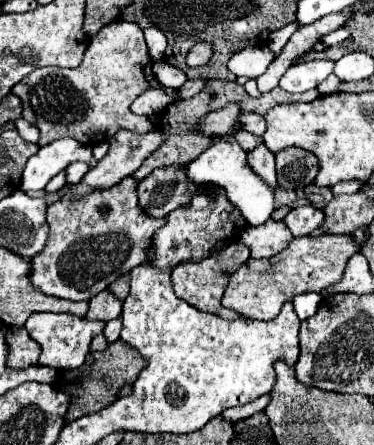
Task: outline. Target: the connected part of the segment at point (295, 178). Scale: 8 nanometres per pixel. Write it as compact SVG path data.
M284 148L276 152L278 186L284 190L298 190L314 184L318 174L318 158L302 148Z

